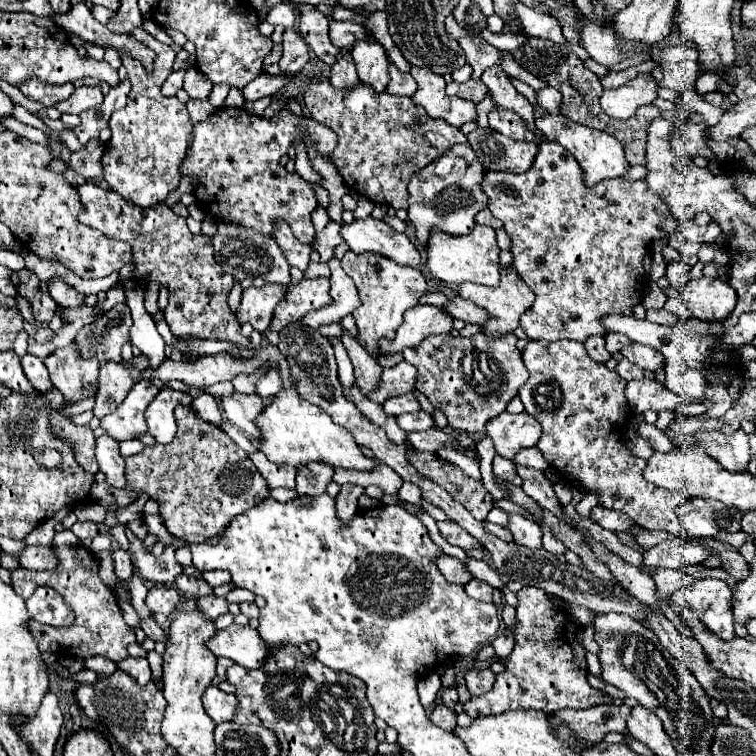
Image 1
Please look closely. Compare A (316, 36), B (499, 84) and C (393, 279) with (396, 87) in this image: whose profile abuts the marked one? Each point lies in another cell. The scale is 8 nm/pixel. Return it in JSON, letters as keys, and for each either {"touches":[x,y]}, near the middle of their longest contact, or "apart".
{"A":"apart","B":"apart","C":"apart"}

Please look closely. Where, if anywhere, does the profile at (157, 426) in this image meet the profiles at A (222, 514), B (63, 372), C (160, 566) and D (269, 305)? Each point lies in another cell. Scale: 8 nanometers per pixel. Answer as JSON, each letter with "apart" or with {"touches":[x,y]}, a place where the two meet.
{"A":{"touches":[175,424]},"B":"apart","C":"apart","D":"apart"}

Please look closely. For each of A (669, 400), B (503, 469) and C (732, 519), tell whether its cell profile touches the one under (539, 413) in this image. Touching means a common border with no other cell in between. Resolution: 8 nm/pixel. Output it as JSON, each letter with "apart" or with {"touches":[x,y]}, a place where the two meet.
{"A":{"touches":[626,399]},"B":"apart","C":{"touches":[683,527]}}

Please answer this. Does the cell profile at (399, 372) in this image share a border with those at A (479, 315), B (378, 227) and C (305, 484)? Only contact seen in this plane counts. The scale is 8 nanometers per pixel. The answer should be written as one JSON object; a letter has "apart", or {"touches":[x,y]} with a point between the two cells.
{"A":"apart","B":"apart","C":"apart"}

